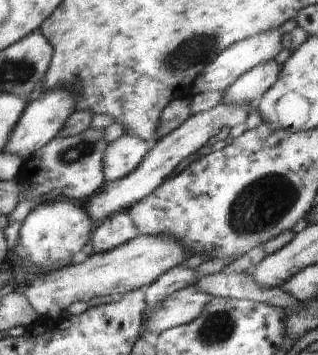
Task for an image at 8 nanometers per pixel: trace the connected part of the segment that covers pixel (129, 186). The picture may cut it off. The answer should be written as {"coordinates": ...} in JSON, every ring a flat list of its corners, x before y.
{"coordinates":[[220,102,211,110,192,114,174,131,155,140,144,159,140,162,140,165,133,169,132,173,118,181,105,182,96,193,93,193,82,203,88,219,91,223,100,223,100,221,107,220,110,216,116,215,122,209,127,211,130,205,143,200,158,188,164,180,172,175,172,171,178,167,181,161,184,161,186,157,190,157,192,153,196,153,200,147,204,147,208,143,208,139,212,139,222,127,230,127,235,132,240,130,246,121,248,110,251,107,252,105,237,106,236,104]]}

